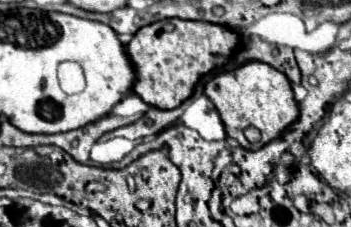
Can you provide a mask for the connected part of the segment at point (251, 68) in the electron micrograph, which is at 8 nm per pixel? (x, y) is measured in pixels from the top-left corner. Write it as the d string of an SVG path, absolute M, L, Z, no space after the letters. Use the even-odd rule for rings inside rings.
M250 61L250 63L246 63L246 65L242 65L242 67L234 69L234 71L226 71L226 73L220 73L220 75L212 77L212 79L206 83L204 93L206 93L208 99L216 105L216 109L218 109L218 113L220 113L220 117L222 117L226 135L232 137L232 139L236 139L236 141L240 143L240 147L250 149L250 151L258 149L258 145L260 145L260 147L262 147L262 145L268 145L270 141L274 141L276 137L280 137L294 121L298 121L298 115L300 115L298 103L296 103L296 99L294 99L294 91L292 91L292 85L290 85L288 77L286 77L284 73L280 73L278 69L274 69L274 67L266 65L266 63L260 63L260 61ZM248 125L254 125L254 127L260 129L262 141L260 141L258 145L246 141L244 129L246 129Z

